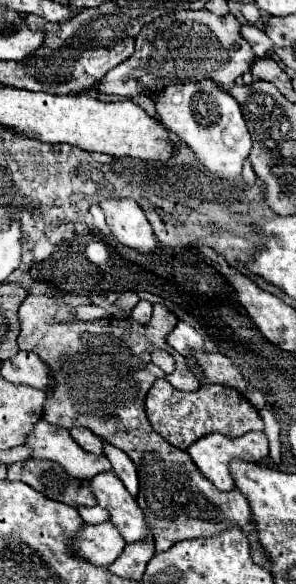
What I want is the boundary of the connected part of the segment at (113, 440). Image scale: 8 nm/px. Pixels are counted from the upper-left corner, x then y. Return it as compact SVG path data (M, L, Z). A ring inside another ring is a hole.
M29 295L19 307L19 349L35 351L51 369L55 369L55 391L51 391L47 397L43 417L49 423L65 429L83 425L131 457L141 485L137 503L153 531L157 551L167 551L171 545L183 539L211 537L231 525L239 525L247 531L248 538L253 538L253 561L257 565L267 565L269 553L259 543L247 497L237 487L229 493L221 493L209 479L201 475L189 453L169 445L151 429L145 417L145 395L155 379L165 377L165 373L151 363L151 351L155 347L165 349L175 357L177 369L173 373L173 385L189 387L189 391L197 391L201 387L197 375L187 367L187 361L165 341L179 321L175 313L163 303L155 303L153 315L147 323L137 323L129 317L101 319L91 323L55 323L53 315L59 305L63 305L61 299Z

